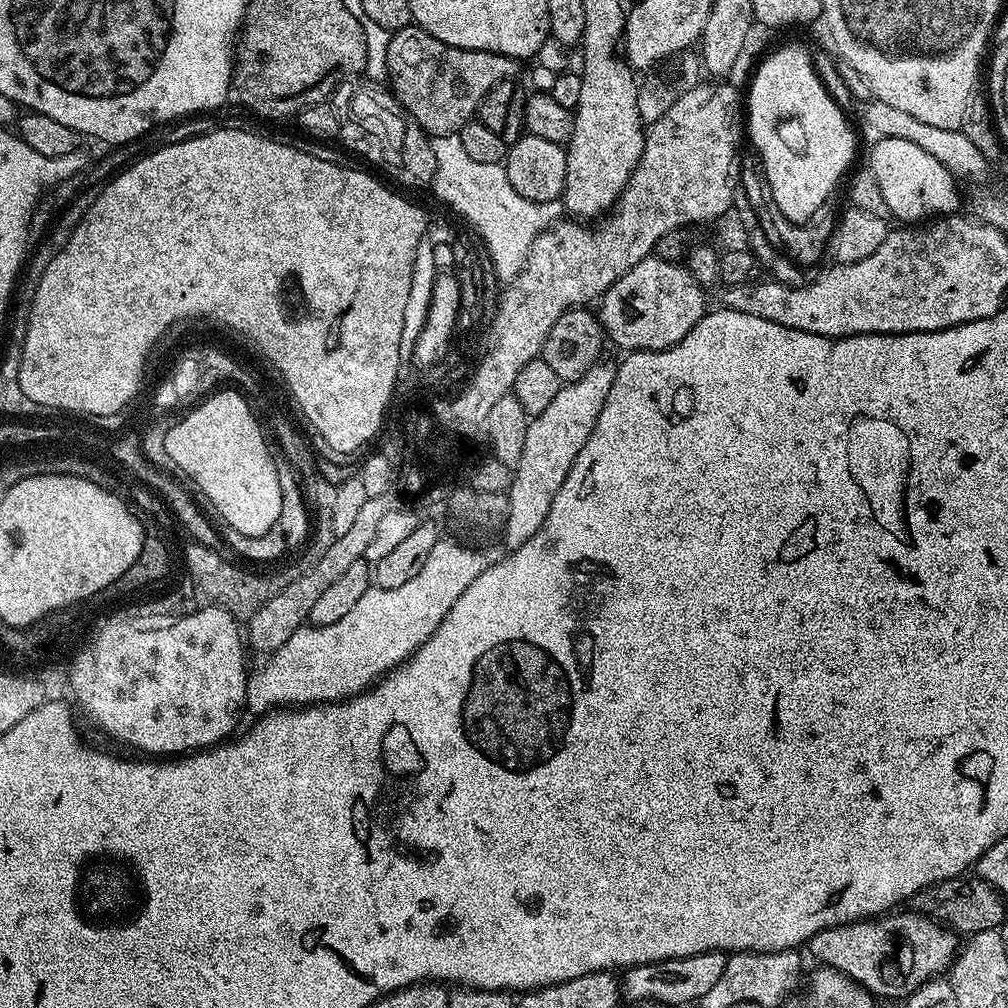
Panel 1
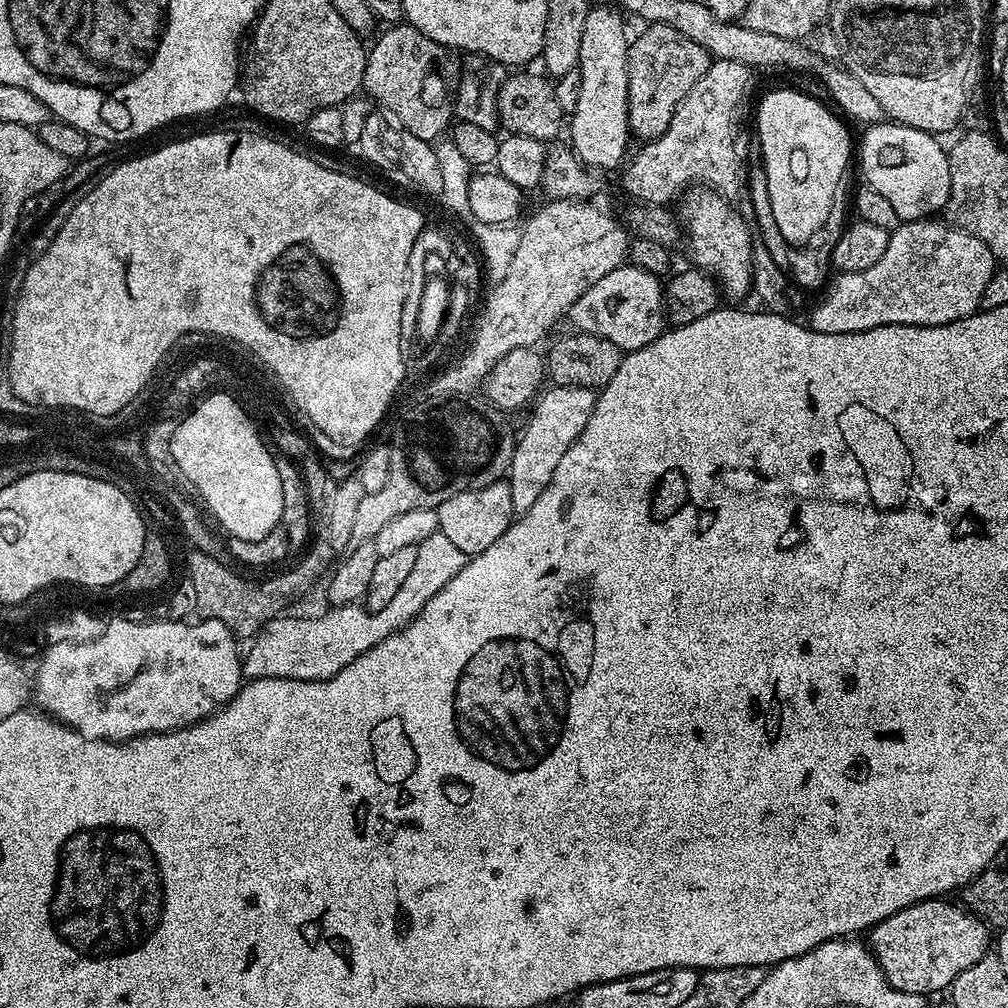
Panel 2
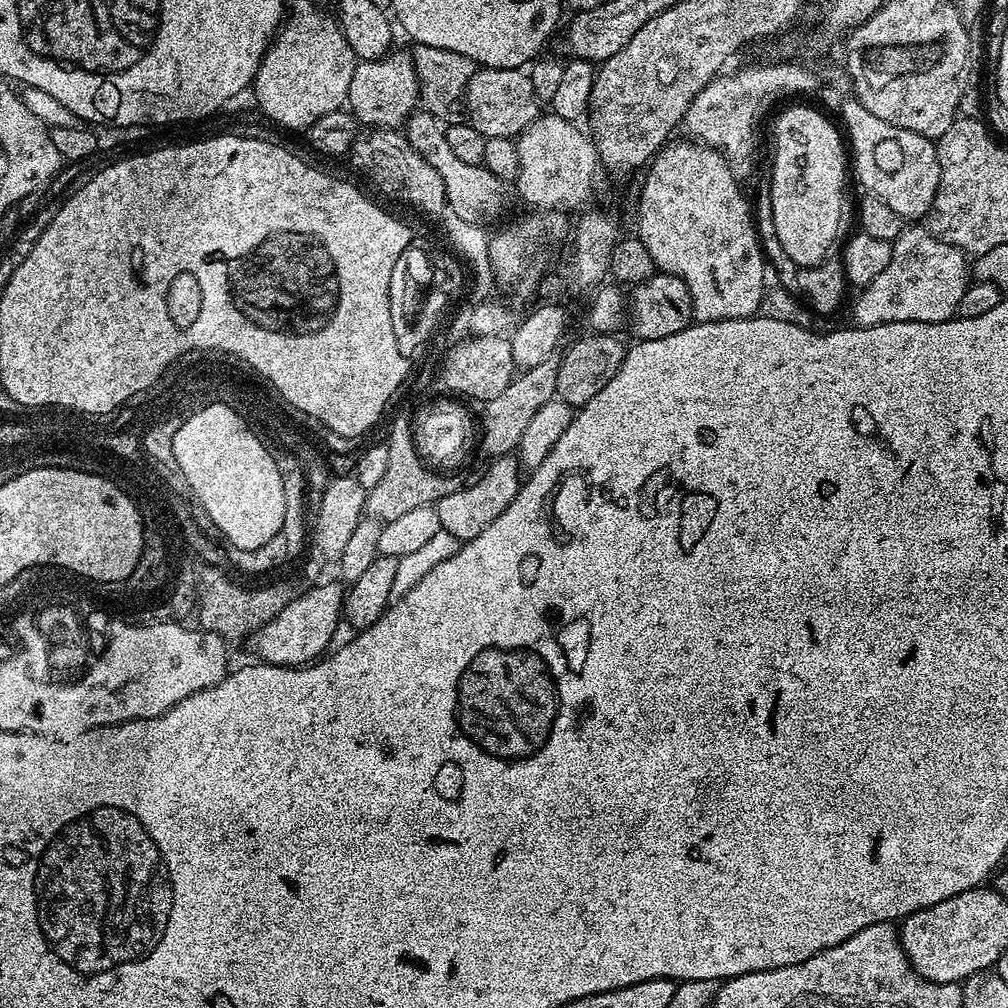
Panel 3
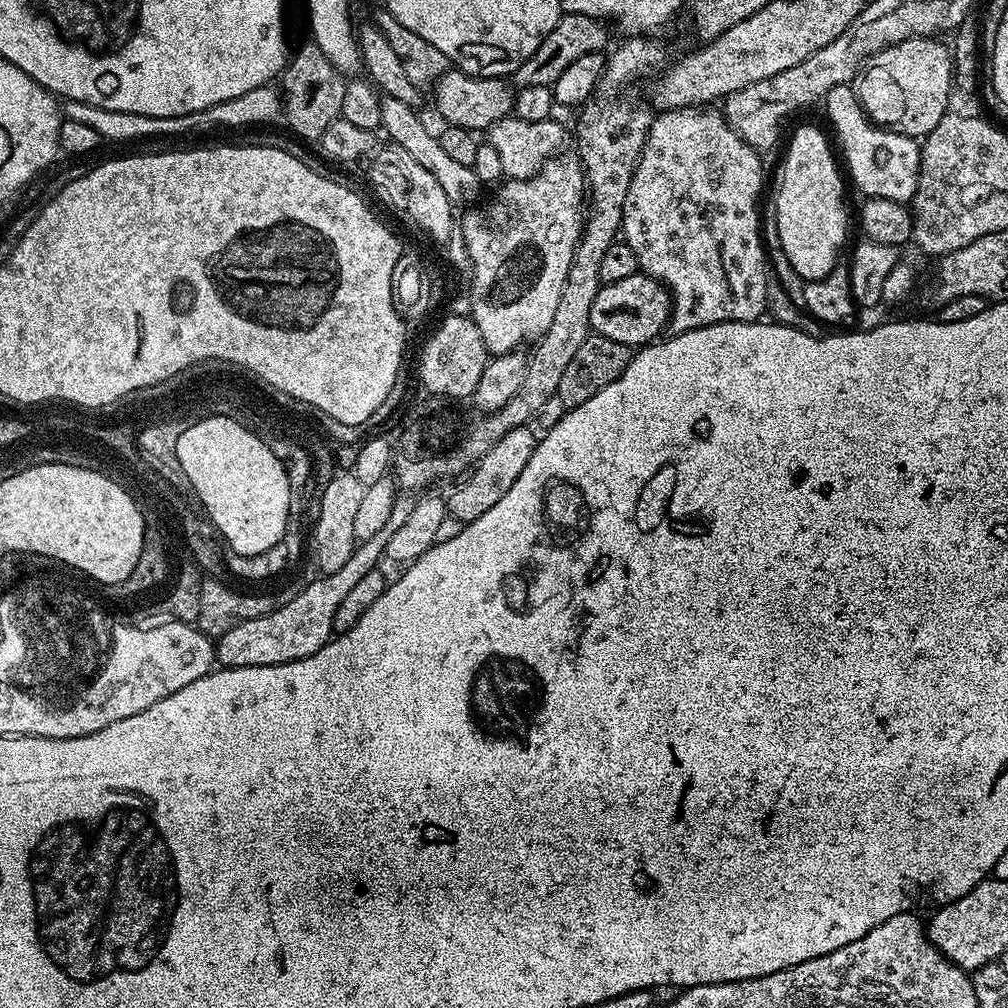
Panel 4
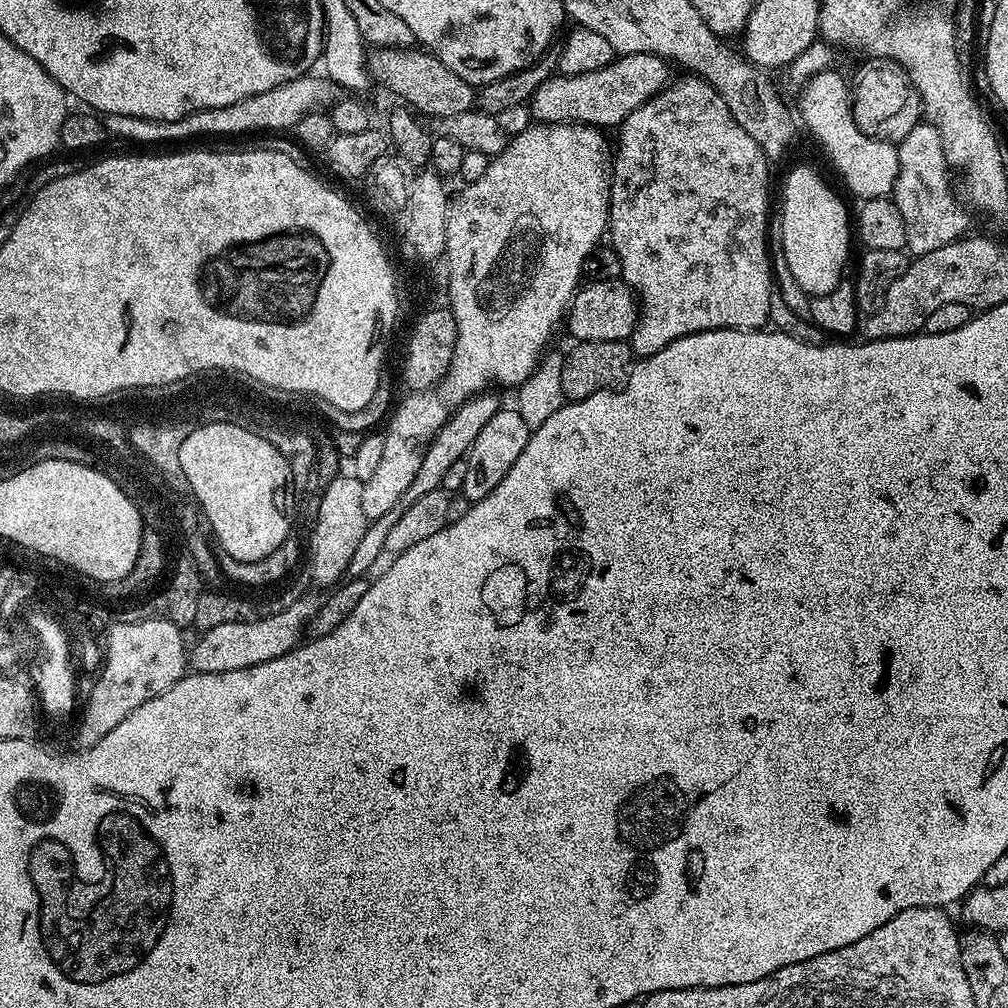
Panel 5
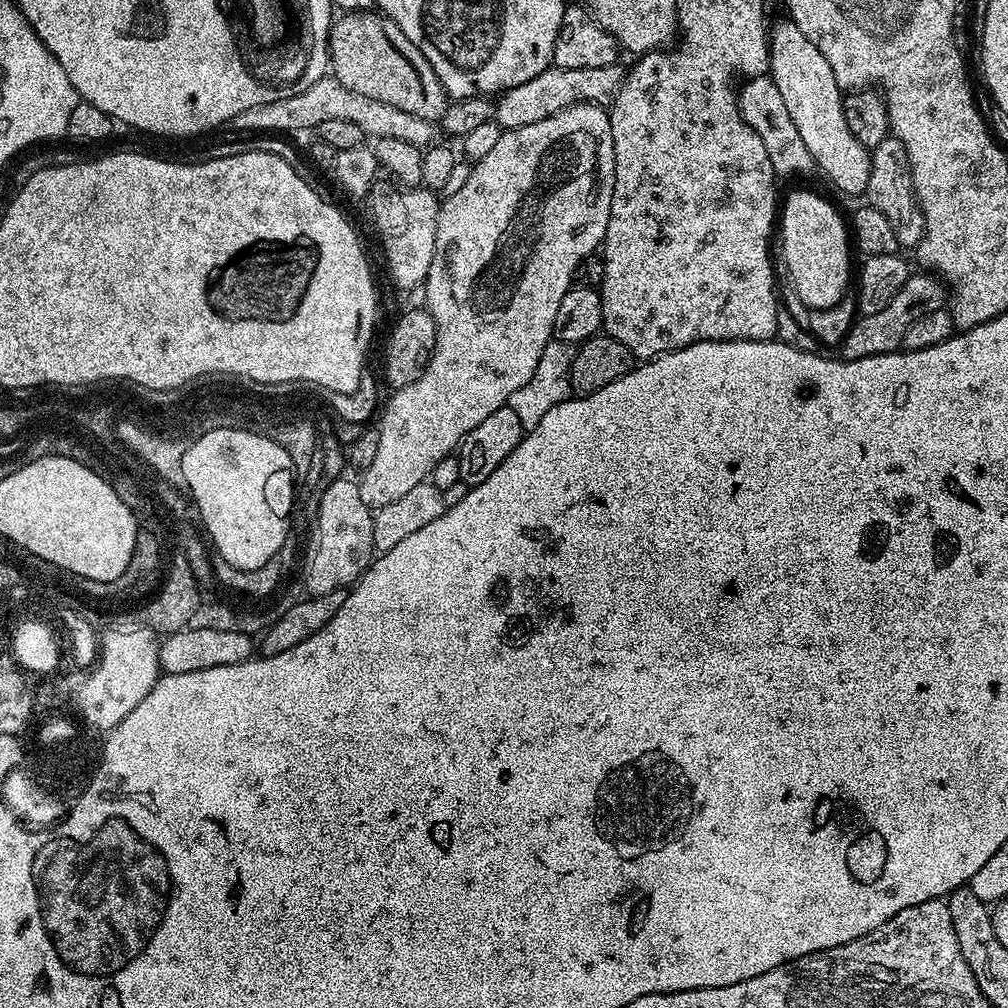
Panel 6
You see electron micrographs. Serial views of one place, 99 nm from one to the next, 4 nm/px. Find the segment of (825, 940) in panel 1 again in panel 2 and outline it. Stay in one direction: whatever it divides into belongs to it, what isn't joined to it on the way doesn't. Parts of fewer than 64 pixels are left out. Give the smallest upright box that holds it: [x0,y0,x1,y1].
[866,898,989,997]

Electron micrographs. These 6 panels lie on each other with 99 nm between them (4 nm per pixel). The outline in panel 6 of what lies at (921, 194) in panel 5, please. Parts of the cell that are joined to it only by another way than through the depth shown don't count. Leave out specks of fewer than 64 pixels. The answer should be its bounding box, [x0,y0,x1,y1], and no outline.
[866,134,924,250]

